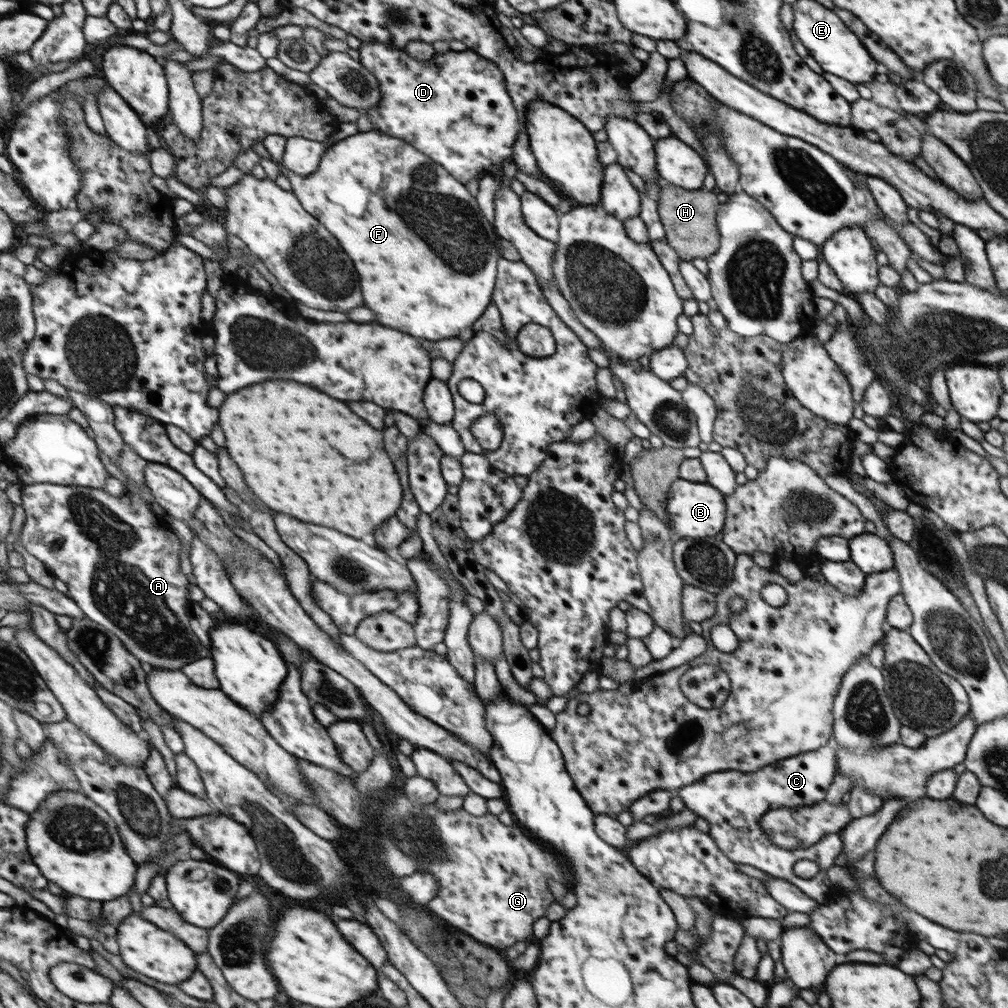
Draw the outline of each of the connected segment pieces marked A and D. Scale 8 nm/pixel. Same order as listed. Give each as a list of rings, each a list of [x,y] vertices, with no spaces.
[[[38,483],[23,487],[23,507],[26,510],[26,521],[21,530],[22,543],[26,545],[34,556],[37,556],[48,565],[51,572],[59,579],[67,583],[70,596],[78,601],[78,605],[85,610],[86,615],[91,620],[97,621],[99,624],[106,626],[112,630],[123,642],[124,645],[138,658],[142,659],[147,667],[158,666],[166,670],[183,670],[187,664],[192,664],[202,658],[212,656],[210,648],[206,648],[200,638],[194,634],[192,630],[193,605],[192,592],[190,592],[190,578],[182,572],[182,562],[180,562],[180,554],[182,554],[183,546],[180,538],[172,532],[165,520],[160,520],[160,528],[158,528],[158,515],[152,512],[152,508],[148,504],[142,502],[142,498],[138,498],[136,494],[128,494],[130,487],[125,486],[124,494],[116,497],[104,489],[66,486],[63,484]]]
[[[378,41],[362,42],[358,52],[360,52],[360,64],[362,64],[368,72],[372,72],[372,74],[378,78],[378,86],[380,86],[380,96],[382,96],[380,97],[380,102],[378,102],[376,106],[372,106],[370,109],[366,110],[374,130],[408,142],[414,148],[424,153],[425,156],[432,158],[437,164],[440,164],[452,176],[457,177],[459,181],[464,183],[490,174],[490,170],[493,166],[502,167],[503,162],[507,158],[513,157],[518,136],[521,135],[521,117],[517,112],[516,105],[513,103],[512,94],[505,84],[505,73],[503,73],[493,61],[486,59],[486,57],[468,48],[464,51],[452,51],[452,49],[450,49],[450,51],[446,53],[436,53],[434,59],[430,59],[430,61],[421,61],[410,56],[405,49],[399,49],[398,47],[394,47],[394,45],[382,44]]]

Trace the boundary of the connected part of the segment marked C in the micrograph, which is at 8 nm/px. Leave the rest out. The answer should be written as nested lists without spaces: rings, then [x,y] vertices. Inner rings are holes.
[[[830,746],[784,758],[780,762],[762,767],[762,772],[722,771],[706,775],[688,786],[679,788],[676,794],[682,797],[685,807],[711,823],[709,835],[738,864],[749,864],[767,875],[784,878],[796,886],[814,901],[824,904],[831,893],[832,883],[829,879],[829,868],[834,866],[836,856],[842,850],[842,838],[839,833],[825,835],[820,842],[810,848],[786,849],[774,844],[765,832],[762,820],[770,809],[778,807],[810,807],[826,798],[828,786],[836,781],[837,753]],[[812,860],[820,866],[820,871],[812,878],[800,878],[794,868],[797,861]]]

